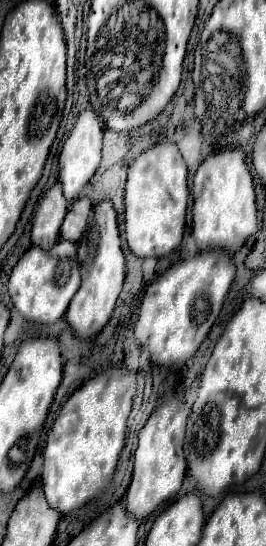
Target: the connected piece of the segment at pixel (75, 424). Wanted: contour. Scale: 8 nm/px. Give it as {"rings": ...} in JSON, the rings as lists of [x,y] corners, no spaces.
{"rings":[[[108,369],[86,381],[62,405],[48,433],[42,467],[42,491],[52,509],[66,515],[112,485],[126,443],[126,419],[132,409],[134,389],[136,381],[126,369]]]}

